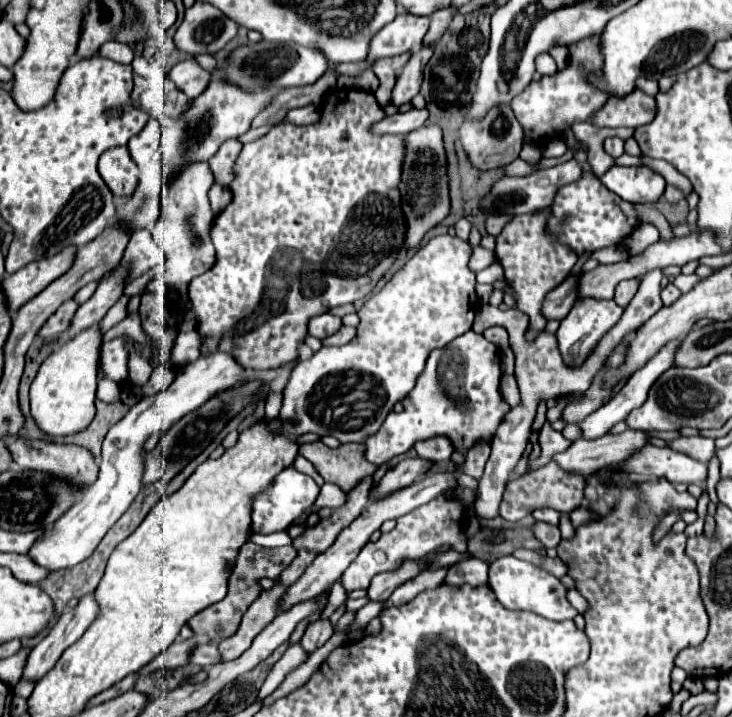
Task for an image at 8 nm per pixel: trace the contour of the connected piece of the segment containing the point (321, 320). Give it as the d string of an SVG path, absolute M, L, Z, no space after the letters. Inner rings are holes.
M322 314L322 316L316 316L308 322L308 328L310 328L310 334L324 340L332 334L336 334L340 328L342 328L342 318L338 316L332 316L332 314Z

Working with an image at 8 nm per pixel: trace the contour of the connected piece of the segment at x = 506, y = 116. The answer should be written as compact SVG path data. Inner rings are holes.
M508 106L494 108L492 112L488 112L488 116L484 120L466 122L460 128L462 148L464 148L470 164L482 172L492 170L492 168L500 168L504 164L510 164L512 160L516 160L520 154L520 148L522 148L522 140L524 140L524 130Z

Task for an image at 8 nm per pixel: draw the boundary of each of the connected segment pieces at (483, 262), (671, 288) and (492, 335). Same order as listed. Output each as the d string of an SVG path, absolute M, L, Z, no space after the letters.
M478 246L478 248L474 248L474 252L472 252L472 258L470 258L468 266L470 266L470 270L472 270L472 272L480 272L480 270L488 268L492 262L494 262L494 254Z
M672 282L662 290L662 302L664 302L664 306L670 306L670 304L676 302L680 296L682 296L682 292L680 292Z
M492 326L492 328L484 330L484 338L490 340L492 344L496 344L500 350L510 348L510 344L508 344L508 332L504 328L500 328L500 326Z

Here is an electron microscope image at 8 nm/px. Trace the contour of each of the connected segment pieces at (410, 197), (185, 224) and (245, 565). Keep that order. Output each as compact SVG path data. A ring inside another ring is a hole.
M422 126L406 136L406 144L408 144L406 162L404 162L400 192L402 192L402 210L408 220L406 248L410 248L416 246L430 228L438 226L448 216L450 198L448 198L448 176L446 176L442 130L438 126Z
M198 162L184 168L182 174L162 194L162 216L152 230L152 236L164 250L166 262L162 276L166 284L172 288L180 290L182 286L188 286L192 278L206 272L214 262L214 246L208 236L214 220L208 202L210 186L212 186L212 172L206 162Z
M246 542L240 550L238 550L238 558L236 558L236 566L232 568L232 574L228 578L228 594L224 600L208 606L206 610L202 610L200 614L196 614L194 618L188 620L188 626L192 628L194 634L198 636L208 636L208 638L228 638L238 630L238 624L242 620L242 614L248 610L248 606L256 600L256 596L260 594L260 578L278 578L280 572L296 558L296 550L292 546L284 546L284 548L258 548L252 542Z

